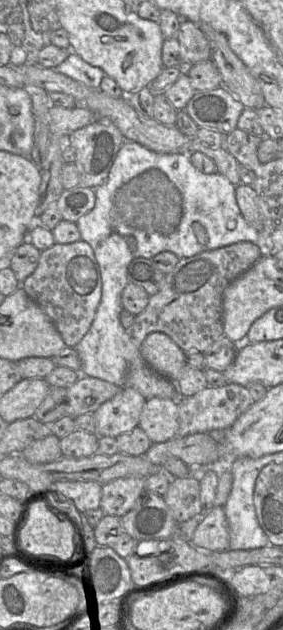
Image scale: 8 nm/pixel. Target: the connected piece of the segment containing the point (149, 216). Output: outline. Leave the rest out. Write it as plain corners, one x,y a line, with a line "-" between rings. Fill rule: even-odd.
125,140
110,169
107,179
95,189
95,207
76,222
81,240
92,247
99,264
102,280
102,295
92,324
74,347
80,358
80,374
98,378
118,386
124,386
128,369
132,364
146,366
139,348
133,343
128,331
120,322
123,311
121,296
129,283
129,263
138,257
152,259
155,255
170,251
179,258
192,257
201,252
250,241
258,245
259,232
246,222
238,207
236,186
224,175
215,172
205,174
194,167
189,152
158,153
141,144
-
193,224
202,224
208,234
206,243
200,243
193,233

